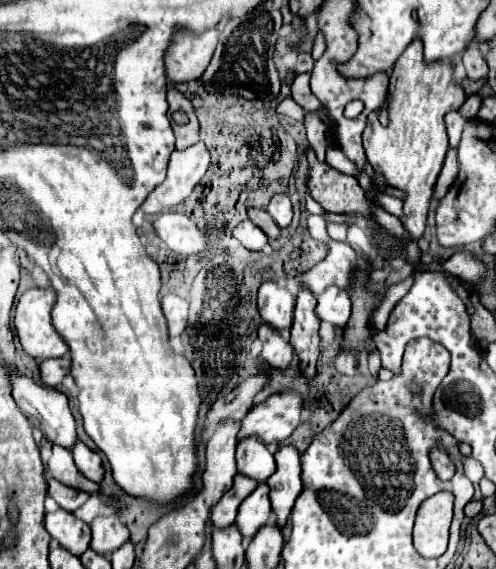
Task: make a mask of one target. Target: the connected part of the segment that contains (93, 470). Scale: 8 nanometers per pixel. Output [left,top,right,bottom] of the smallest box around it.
[71,441,103,483]

